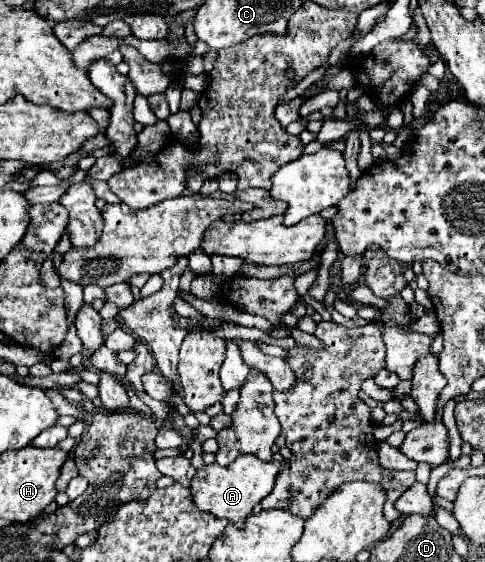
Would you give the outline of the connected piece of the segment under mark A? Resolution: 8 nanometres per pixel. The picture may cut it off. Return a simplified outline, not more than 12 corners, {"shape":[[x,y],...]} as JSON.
{"shape":[[240,455],[198,469],[194,503],[242,525],[284,461]]}

